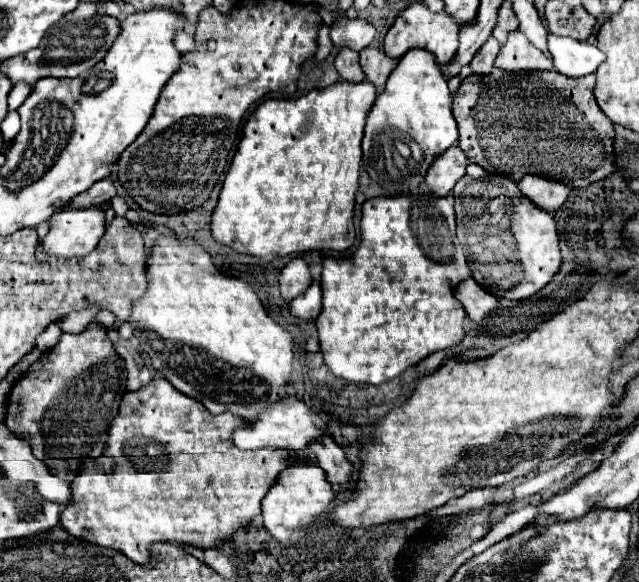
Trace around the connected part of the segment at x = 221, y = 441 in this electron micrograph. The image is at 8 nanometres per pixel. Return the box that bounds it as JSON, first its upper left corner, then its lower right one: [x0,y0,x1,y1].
[60,377,292,563]

